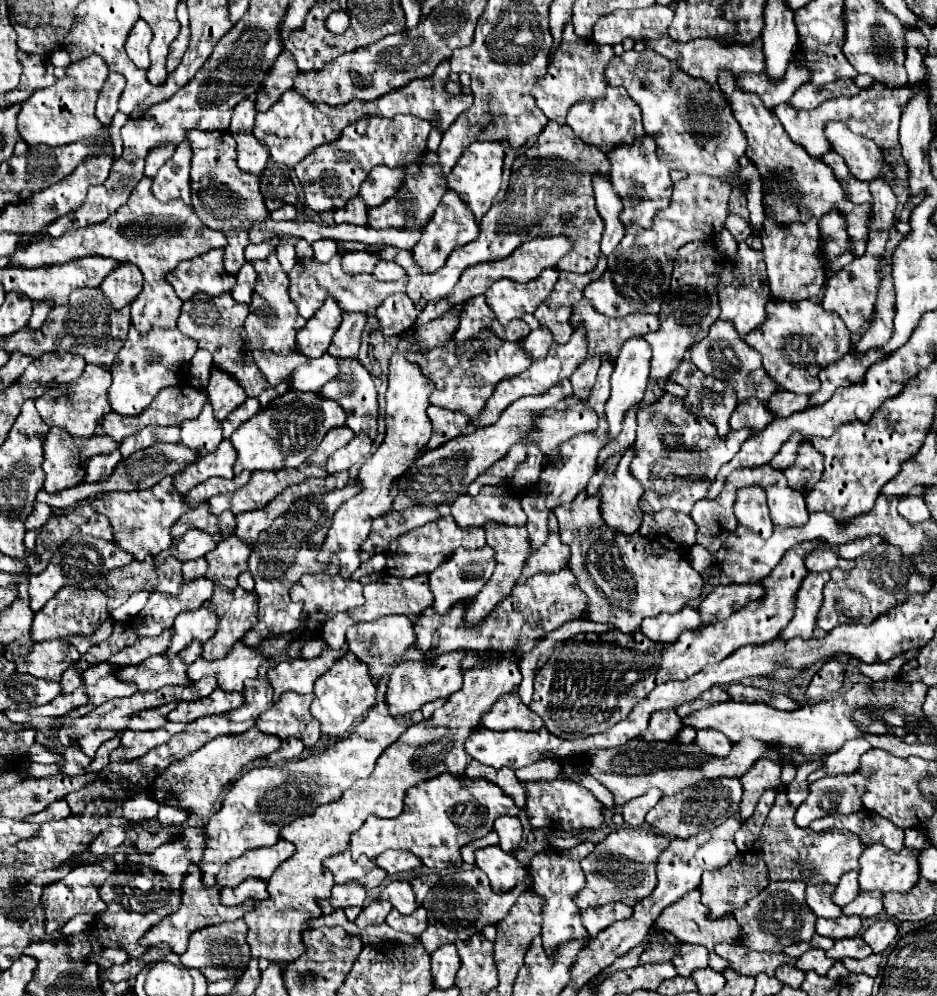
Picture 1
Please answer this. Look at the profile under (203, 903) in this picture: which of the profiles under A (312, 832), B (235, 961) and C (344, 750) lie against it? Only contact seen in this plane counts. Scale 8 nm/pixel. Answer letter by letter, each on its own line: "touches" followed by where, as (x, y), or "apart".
A: touches (249, 911)
B: touches (207, 926)
C: touches (200, 879)

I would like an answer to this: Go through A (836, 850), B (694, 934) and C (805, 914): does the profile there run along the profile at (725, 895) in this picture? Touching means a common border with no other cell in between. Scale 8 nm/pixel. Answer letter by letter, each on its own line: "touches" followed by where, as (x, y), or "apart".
A: touches (764, 862)
B: touches (706, 909)
C: touches (751, 898)

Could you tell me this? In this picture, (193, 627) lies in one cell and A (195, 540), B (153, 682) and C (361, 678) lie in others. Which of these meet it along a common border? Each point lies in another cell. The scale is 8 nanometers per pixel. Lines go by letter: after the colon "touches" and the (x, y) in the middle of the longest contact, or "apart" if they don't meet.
A: apart
B: touches (183, 648)
C: apart

